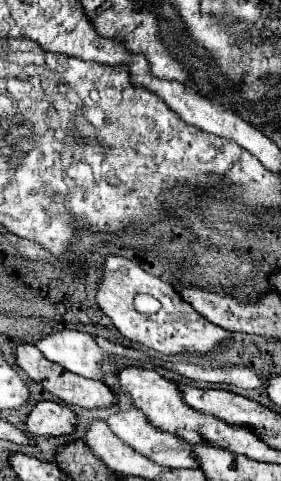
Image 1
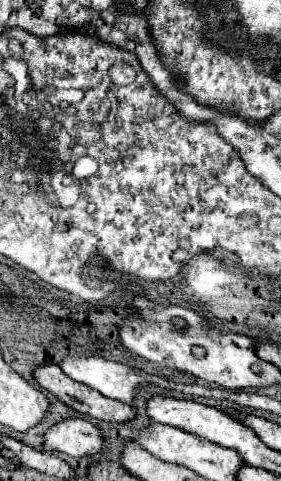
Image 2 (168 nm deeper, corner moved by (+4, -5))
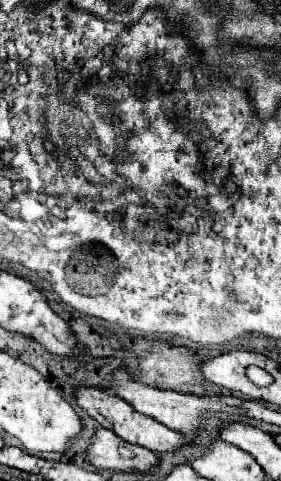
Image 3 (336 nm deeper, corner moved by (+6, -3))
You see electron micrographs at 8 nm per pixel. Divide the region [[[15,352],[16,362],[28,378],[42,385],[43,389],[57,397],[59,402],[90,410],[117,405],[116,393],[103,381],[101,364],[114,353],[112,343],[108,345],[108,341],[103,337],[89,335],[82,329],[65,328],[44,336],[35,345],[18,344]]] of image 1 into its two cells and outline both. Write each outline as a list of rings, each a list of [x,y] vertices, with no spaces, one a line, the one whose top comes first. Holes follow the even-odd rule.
[[[72,328],[44,336],[36,342],[35,347],[40,349],[45,359],[75,375],[94,380],[104,379],[101,364],[114,353],[112,343],[108,345],[103,337]]]
[[[18,344],[16,352],[17,364],[31,381],[35,381],[44,387],[47,392],[57,397],[59,402],[68,406],[83,407],[85,409],[105,409],[117,405],[116,393],[103,380],[87,379],[67,371],[61,365],[44,358],[43,353],[33,344]]]

